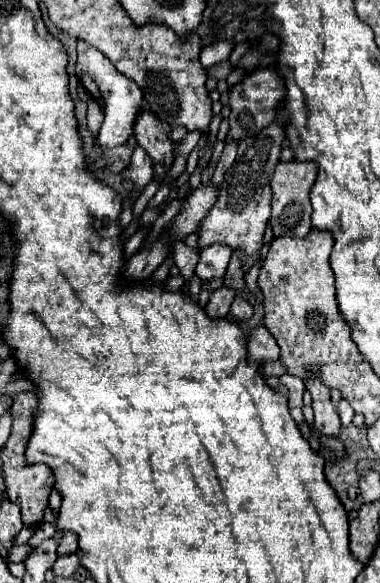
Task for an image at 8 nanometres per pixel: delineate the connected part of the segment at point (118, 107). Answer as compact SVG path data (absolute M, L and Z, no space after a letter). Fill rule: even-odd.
M77 42L75 72L77 72L83 88L99 102L99 106L105 112L105 120L103 120L103 126L99 130L101 148L111 150L111 148L125 144L127 138L133 134L133 122L141 110L141 98L143 98L141 88L133 80L123 76L99 50L95 50L83 42Z

